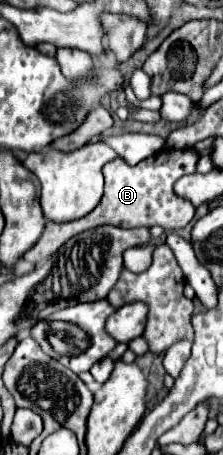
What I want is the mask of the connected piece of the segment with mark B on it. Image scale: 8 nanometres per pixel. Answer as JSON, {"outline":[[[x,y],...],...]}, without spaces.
{"outline":[[[163,148],[155,156],[141,160],[137,166],[129,166],[123,158],[115,158],[111,164],[103,168],[105,194],[101,202],[97,204],[97,208],[89,212],[87,216],[73,220],[71,224],[49,224],[47,222],[45,232],[39,238],[39,242],[23,258],[31,262],[43,262],[53,252],[57,252],[71,236],[97,228],[97,226],[105,226],[105,224],[121,226],[121,228],[163,226],[165,230],[177,230],[177,228],[187,226],[195,214],[195,208],[189,200],[183,200],[173,192],[173,184],[181,176],[193,174],[197,170],[197,160],[199,160],[199,154],[195,152],[195,148],[183,148],[183,150]]]}

